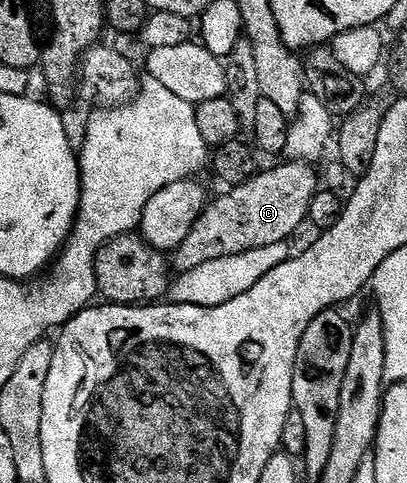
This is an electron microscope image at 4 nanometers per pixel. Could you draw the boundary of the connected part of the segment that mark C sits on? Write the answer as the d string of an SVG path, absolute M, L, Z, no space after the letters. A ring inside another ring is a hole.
M288 160L283 163L270 170L263 169L250 181L231 187L217 199L215 197L179 248L173 251L171 271L182 275L210 260L289 241L290 236L308 220L308 209L318 191L318 172L316 176L317 167L305 162Z

